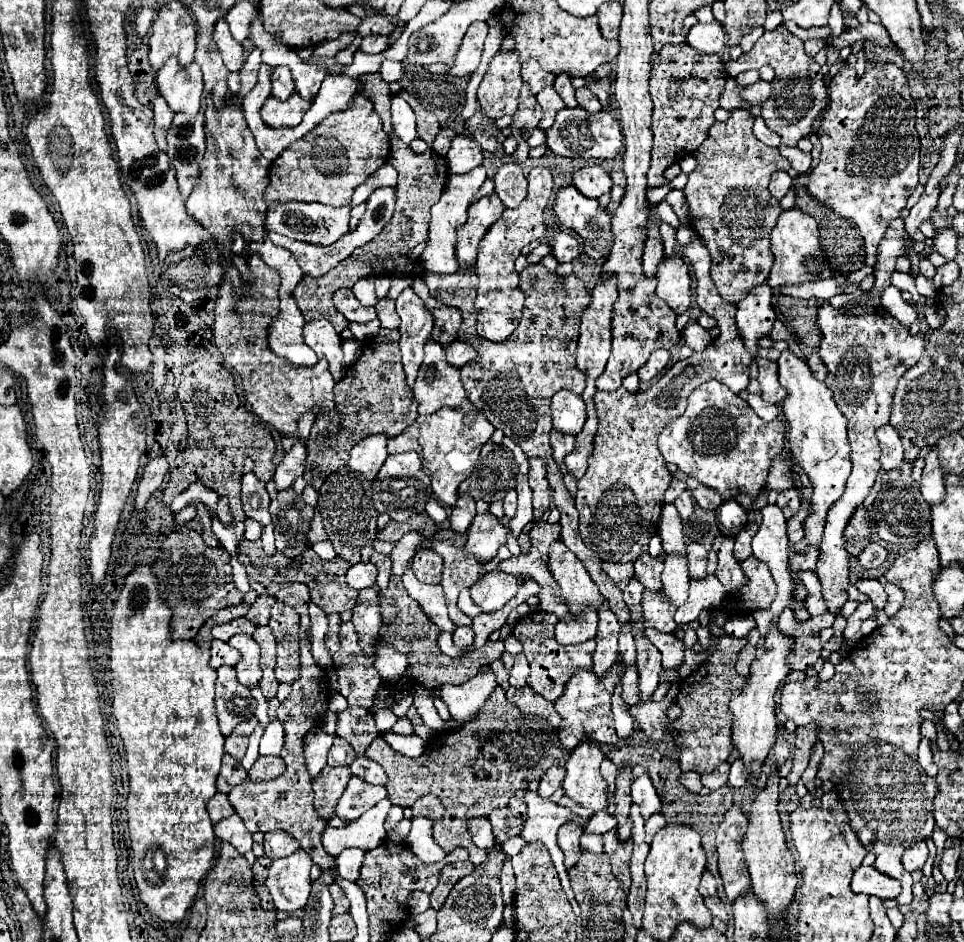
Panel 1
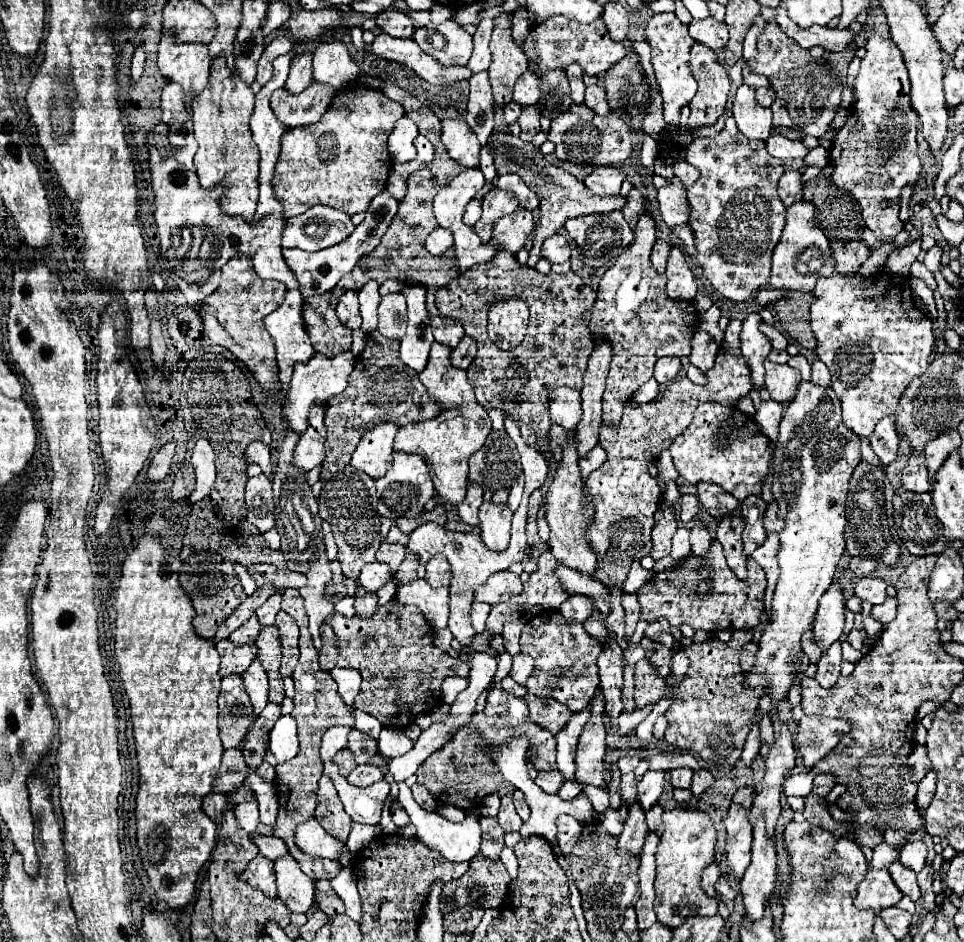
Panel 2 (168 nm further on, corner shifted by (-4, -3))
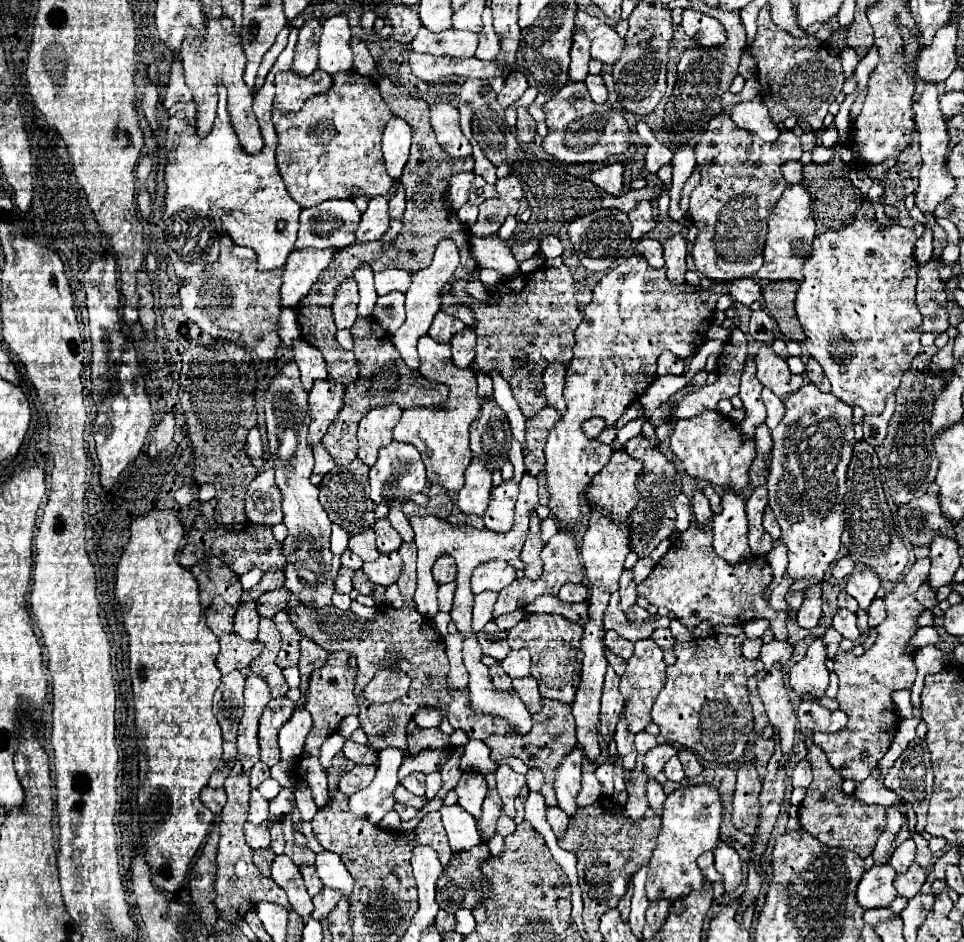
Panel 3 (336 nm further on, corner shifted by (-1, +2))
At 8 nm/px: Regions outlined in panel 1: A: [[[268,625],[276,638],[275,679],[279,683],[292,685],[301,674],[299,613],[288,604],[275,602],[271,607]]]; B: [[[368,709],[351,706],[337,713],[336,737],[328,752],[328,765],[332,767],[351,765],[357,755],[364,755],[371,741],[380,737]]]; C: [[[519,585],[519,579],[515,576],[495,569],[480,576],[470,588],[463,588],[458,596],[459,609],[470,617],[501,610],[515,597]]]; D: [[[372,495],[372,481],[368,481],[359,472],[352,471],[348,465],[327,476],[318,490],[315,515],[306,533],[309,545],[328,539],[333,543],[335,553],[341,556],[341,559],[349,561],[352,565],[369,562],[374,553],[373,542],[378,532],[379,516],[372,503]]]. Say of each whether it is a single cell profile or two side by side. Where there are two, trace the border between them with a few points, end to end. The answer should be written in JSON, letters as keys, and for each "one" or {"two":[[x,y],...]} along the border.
{"A":"one","B":{"two":[[336,736],[342,737],[358,754]]},"C":{"two":[[470,588],[470,598],[482,611]]},"D":{"two":[[316,511],[319,512],[327,538]]}}

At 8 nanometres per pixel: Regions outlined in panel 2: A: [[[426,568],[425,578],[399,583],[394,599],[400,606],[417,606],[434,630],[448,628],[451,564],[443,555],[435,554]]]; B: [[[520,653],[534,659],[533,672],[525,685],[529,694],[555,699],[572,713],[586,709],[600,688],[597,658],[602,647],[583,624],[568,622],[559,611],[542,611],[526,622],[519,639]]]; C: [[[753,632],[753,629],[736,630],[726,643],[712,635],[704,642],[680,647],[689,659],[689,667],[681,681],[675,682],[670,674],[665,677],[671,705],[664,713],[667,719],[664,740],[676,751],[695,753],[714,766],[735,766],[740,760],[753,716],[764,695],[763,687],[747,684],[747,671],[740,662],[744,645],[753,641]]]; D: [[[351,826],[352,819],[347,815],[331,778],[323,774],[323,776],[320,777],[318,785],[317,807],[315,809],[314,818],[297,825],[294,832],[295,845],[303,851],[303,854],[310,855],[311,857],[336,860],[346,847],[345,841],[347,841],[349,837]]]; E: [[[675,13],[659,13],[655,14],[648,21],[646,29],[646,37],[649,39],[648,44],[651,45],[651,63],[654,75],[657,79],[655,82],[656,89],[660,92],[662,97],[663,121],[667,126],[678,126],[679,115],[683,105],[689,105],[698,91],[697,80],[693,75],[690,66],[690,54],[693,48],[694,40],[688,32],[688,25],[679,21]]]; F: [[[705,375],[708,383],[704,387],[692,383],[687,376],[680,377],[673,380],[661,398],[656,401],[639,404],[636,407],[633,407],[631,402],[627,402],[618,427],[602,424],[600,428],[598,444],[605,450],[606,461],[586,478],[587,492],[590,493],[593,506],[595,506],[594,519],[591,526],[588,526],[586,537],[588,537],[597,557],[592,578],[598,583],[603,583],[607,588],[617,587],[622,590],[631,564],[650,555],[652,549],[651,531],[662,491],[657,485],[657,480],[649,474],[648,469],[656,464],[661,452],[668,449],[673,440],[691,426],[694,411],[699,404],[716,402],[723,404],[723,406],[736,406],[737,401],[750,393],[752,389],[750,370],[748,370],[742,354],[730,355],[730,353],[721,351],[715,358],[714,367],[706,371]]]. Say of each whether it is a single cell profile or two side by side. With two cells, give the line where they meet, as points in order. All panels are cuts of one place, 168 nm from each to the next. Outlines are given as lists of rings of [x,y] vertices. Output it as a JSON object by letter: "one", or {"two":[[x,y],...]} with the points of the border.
{"A":{"two":[[423,578],[433,587],[447,586]]},"B":"one","C":"one","D":{"two":[[313,818],[328,834],[344,844]]},"E":"one","F":"one"}

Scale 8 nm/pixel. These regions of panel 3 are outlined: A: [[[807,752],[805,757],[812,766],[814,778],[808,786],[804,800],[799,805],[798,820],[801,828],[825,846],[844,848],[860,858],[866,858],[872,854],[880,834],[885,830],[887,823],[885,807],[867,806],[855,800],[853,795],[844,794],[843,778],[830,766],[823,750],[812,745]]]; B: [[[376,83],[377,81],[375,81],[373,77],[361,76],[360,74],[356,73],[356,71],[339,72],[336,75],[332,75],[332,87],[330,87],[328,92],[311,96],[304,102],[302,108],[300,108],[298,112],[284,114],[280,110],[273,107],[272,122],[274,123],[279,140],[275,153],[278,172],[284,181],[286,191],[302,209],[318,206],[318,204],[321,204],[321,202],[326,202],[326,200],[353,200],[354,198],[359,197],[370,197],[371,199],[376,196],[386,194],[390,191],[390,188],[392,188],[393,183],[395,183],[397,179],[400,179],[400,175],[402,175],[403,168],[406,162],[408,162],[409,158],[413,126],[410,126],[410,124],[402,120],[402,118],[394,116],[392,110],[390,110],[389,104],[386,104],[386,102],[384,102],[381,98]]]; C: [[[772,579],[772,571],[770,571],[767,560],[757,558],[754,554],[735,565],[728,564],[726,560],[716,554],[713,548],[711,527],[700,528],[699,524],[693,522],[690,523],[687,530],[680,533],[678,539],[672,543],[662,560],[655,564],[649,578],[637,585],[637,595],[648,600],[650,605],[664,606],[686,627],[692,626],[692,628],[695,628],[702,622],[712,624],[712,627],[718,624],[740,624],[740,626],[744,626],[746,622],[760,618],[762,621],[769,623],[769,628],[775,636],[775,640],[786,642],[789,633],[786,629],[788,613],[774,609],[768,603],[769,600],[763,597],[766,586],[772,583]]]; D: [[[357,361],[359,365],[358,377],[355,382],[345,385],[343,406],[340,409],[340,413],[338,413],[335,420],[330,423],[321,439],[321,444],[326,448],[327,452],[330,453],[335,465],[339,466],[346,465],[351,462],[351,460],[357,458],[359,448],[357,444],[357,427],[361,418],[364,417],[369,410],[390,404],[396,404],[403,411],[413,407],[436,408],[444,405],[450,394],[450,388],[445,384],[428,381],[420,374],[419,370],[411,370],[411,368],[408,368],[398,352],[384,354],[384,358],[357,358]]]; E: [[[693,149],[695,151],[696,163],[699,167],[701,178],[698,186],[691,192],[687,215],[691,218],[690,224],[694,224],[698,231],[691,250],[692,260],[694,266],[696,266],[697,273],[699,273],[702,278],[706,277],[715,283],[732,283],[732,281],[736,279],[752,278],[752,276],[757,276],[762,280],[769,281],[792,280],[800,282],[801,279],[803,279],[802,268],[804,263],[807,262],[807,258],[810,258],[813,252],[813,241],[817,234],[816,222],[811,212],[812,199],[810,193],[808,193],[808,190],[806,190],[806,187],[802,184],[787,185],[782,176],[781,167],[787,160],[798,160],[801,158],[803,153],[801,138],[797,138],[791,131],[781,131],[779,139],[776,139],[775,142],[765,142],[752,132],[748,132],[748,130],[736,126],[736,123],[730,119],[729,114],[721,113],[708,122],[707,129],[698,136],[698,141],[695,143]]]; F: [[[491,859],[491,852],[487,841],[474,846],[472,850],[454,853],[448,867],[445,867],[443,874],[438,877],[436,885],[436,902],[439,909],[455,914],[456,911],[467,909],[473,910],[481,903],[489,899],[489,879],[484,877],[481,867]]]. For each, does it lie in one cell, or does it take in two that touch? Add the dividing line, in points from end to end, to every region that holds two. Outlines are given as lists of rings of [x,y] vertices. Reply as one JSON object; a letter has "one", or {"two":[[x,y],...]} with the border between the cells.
{"A":"one","B":{"two":[[393,115],[382,130],[380,148],[387,173],[394,181]]},"C":"one","D":"one","E":{"two":[[786,184],[772,212],[767,217],[762,264],[757,271],[757,275]]},"F":"one"}

